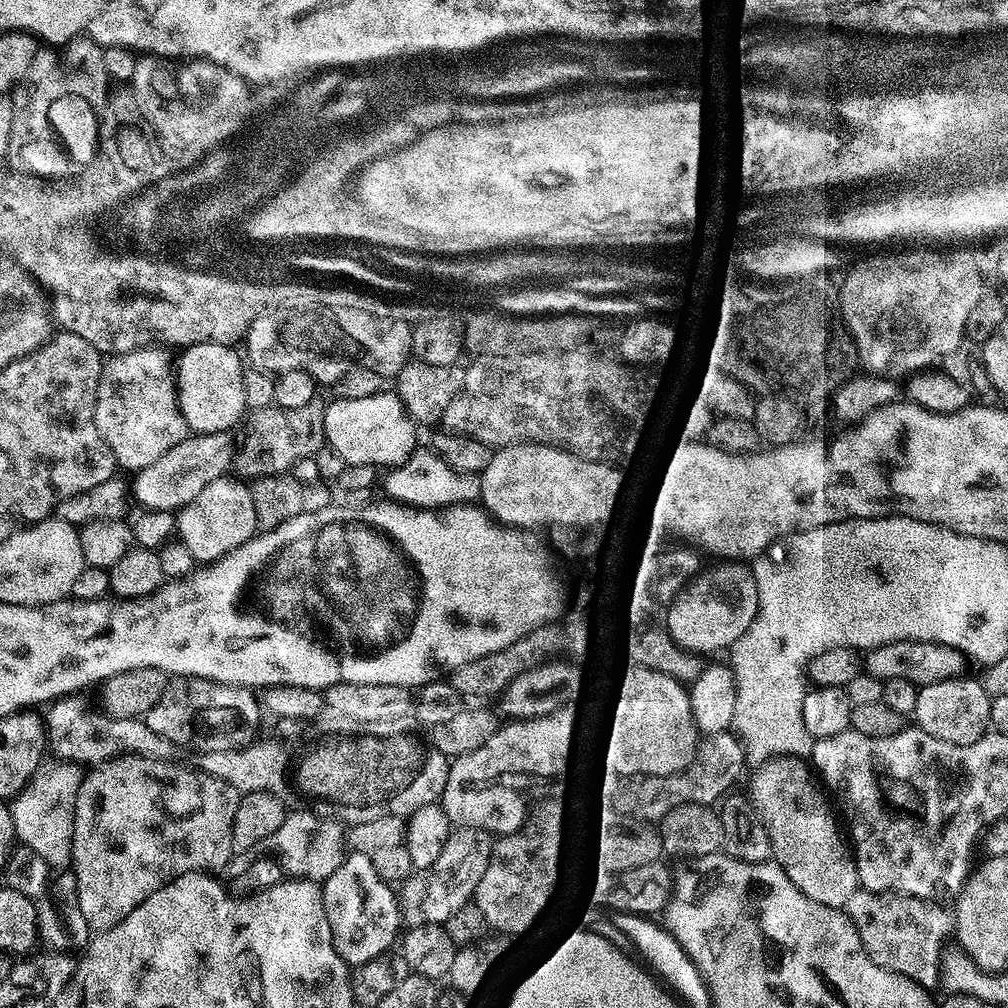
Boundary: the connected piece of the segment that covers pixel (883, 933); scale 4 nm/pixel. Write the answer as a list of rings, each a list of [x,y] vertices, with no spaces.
[[[894,898],[892,902],[880,902],[876,908],[869,912],[855,917],[856,929],[859,937],[862,938],[867,956],[878,966],[882,966],[887,972],[902,976],[911,980],[925,990],[932,990],[932,987],[939,985],[941,981],[941,968],[946,943],[944,940],[951,935],[954,922],[951,915],[945,914],[943,905],[933,904],[931,901],[924,901],[907,898]]]

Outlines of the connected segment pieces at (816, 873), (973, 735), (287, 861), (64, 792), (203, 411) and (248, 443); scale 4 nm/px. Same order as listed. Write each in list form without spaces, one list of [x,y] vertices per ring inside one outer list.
[[[780,758],[765,764],[768,765],[752,780],[752,796],[764,811],[762,816],[768,826],[768,837],[772,839],[772,856],[775,863],[788,875],[790,882],[794,882],[794,886],[798,886],[798,890],[806,894],[806,898],[822,906],[847,909],[852,895],[858,892],[856,862],[846,840],[844,844],[843,838],[840,837],[840,828],[832,817],[831,806],[828,805],[829,797],[822,791],[813,769],[803,759]]]
[[[957,678],[923,685],[918,691],[918,706],[914,713],[915,727],[954,746],[968,746],[986,735],[990,731],[993,697],[988,695],[979,679],[968,679]]]
[[[311,810],[291,812],[285,815],[283,822],[269,834],[267,840],[262,840],[251,846],[245,852],[237,852],[230,861],[230,868],[236,872],[244,872],[259,856],[268,852],[268,846],[276,851],[280,864],[285,868],[287,875],[292,878],[303,878],[323,882],[338,870],[346,855],[346,832],[339,820],[325,818]]]
[[[63,762],[51,763],[45,763],[32,775],[27,787],[11,801],[10,807],[17,841],[21,845],[24,843],[27,851],[40,856],[49,869],[63,870],[72,862],[76,799],[82,774],[73,765]]]
[[[200,344],[190,346],[179,353],[180,364],[178,360],[174,368],[176,396],[180,399],[180,413],[184,415],[184,421],[193,433],[217,434],[216,432],[224,432],[236,423],[236,427],[241,423],[246,412],[245,365],[242,363],[241,353],[236,351],[232,346]]]
[[[313,402],[298,406],[298,410],[286,410],[275,406],[256,408],[247,413],[243,421],[244,437],[240,440],[240,449],[235,449],[230,460],[231,471],[236,471],[241,481],[255,482],[267,476],[282,476],[293,471],[295,464],[304,459],[315,457],[325,447],[324,409]]]

